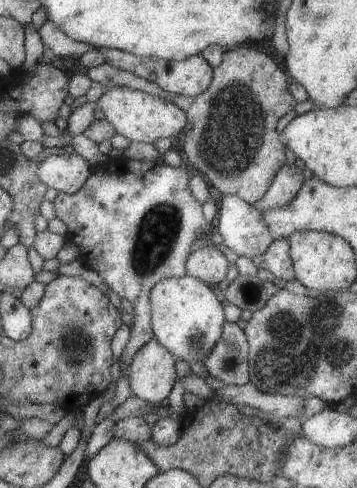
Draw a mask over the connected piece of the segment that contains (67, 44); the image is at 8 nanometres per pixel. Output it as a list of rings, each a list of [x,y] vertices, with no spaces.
[[[49,19],[36,30],[41,37],[45,47],[53,52],[57,59],[71,58],[73,54],[81,55],[92,48],[89,43],[80,43],[79,41],[69,38],[64,32],[61,32]]]

